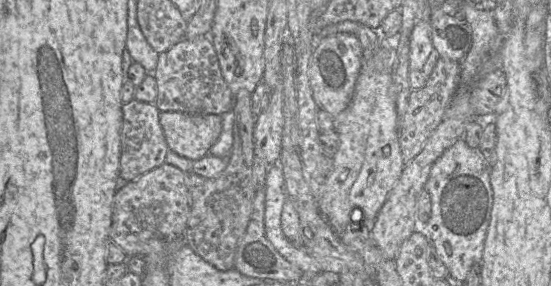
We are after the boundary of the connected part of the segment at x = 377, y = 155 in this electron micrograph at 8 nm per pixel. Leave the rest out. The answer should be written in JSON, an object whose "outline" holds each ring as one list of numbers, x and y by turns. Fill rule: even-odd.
{"outline":[[380,37,378,51,362,63,351,102,334,117,340,145,333,157,333,170,326,179,318,208,337,234,347,231,353,223,359,224,358,227,365,225,371,231,405,166,399,144,399,118,391,76,396,49,397,37],[357,207,361,209,363,219,352,223,351,213]]}

